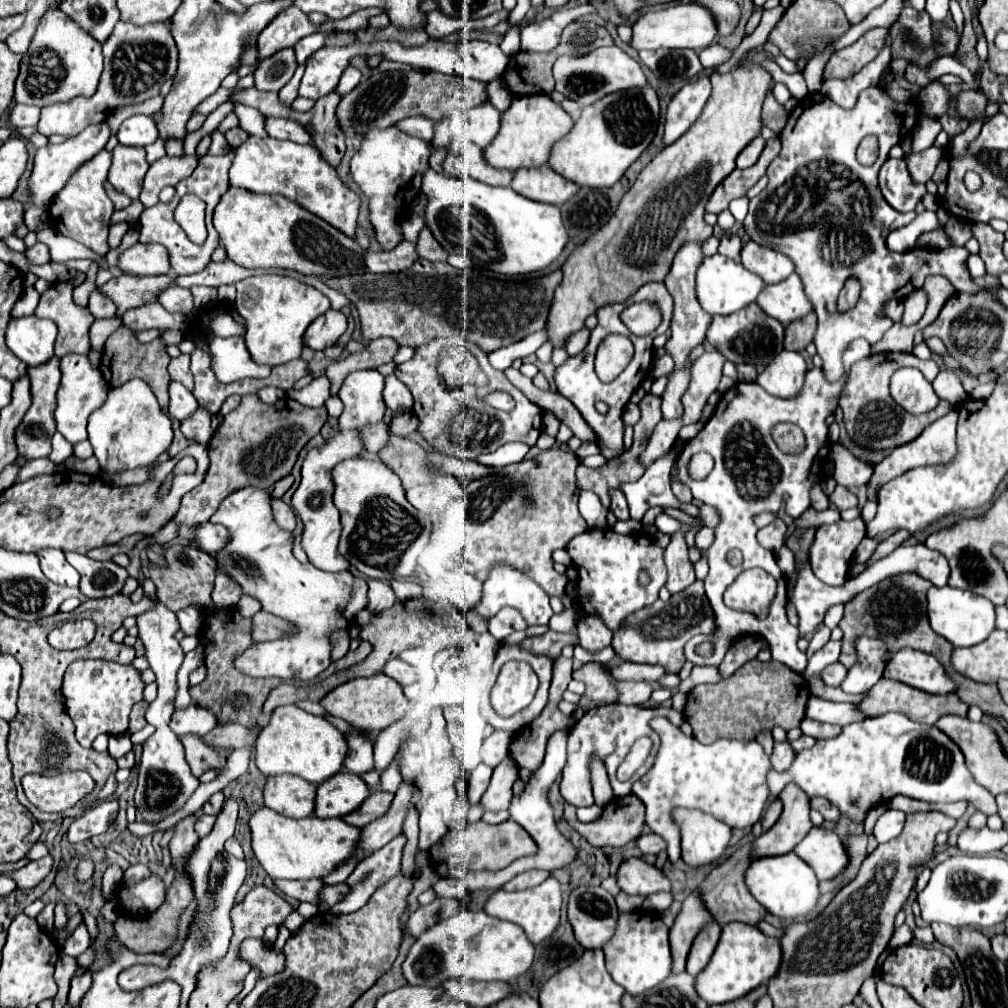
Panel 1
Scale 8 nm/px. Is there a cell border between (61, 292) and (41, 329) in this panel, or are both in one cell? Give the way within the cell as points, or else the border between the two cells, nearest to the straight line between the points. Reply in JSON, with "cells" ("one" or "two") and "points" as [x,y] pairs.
{"cells":"two","points":[[34,315],[38,318],[52,320],[57,325],[58,334],[54,345],[54,356]]}

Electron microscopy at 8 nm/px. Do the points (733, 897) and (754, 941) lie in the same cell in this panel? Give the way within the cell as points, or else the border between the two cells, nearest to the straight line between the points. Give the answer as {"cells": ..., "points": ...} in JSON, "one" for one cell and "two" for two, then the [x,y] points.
{"cells":"two","points":[[722,927],[726,926],[727,924],[730,924],[731,922],[744,922],[745,924],[757,925]]}

